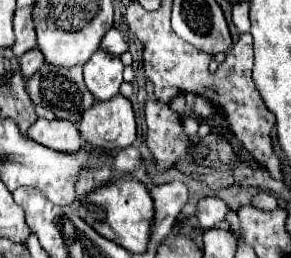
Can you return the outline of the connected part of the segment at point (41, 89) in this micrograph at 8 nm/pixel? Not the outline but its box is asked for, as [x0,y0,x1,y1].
[27,65,95,123]

